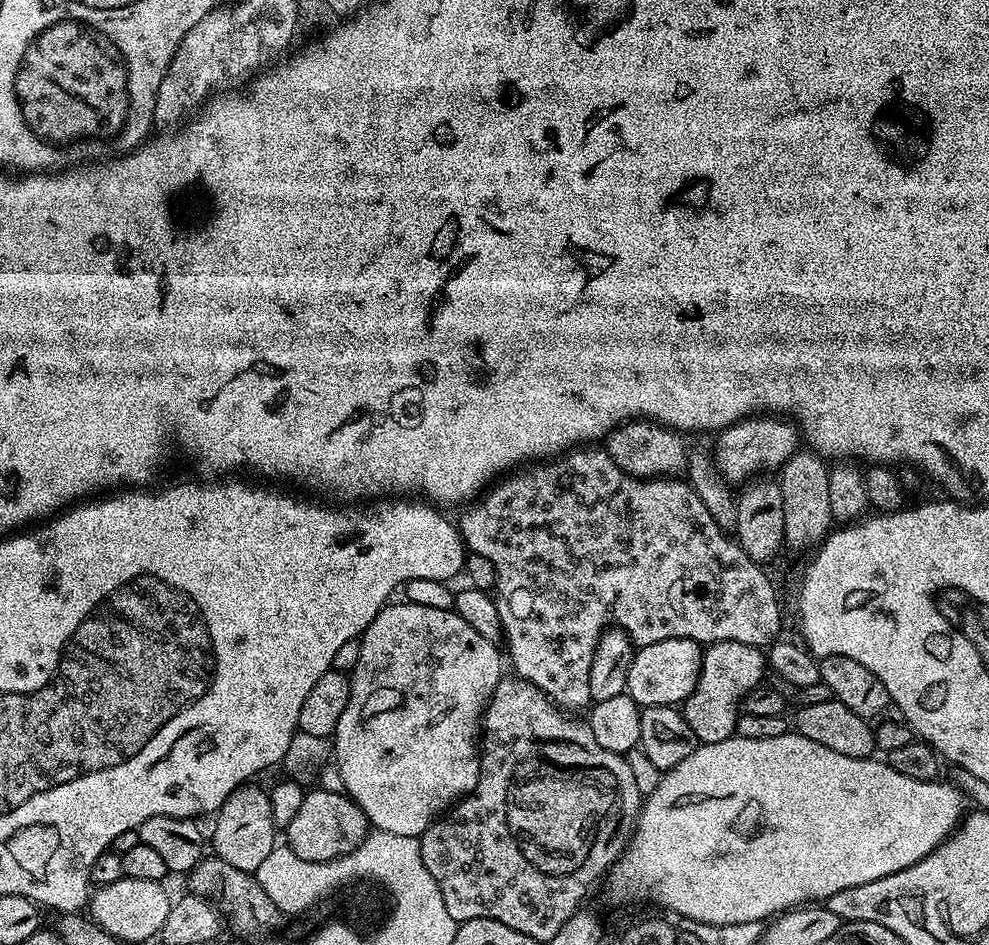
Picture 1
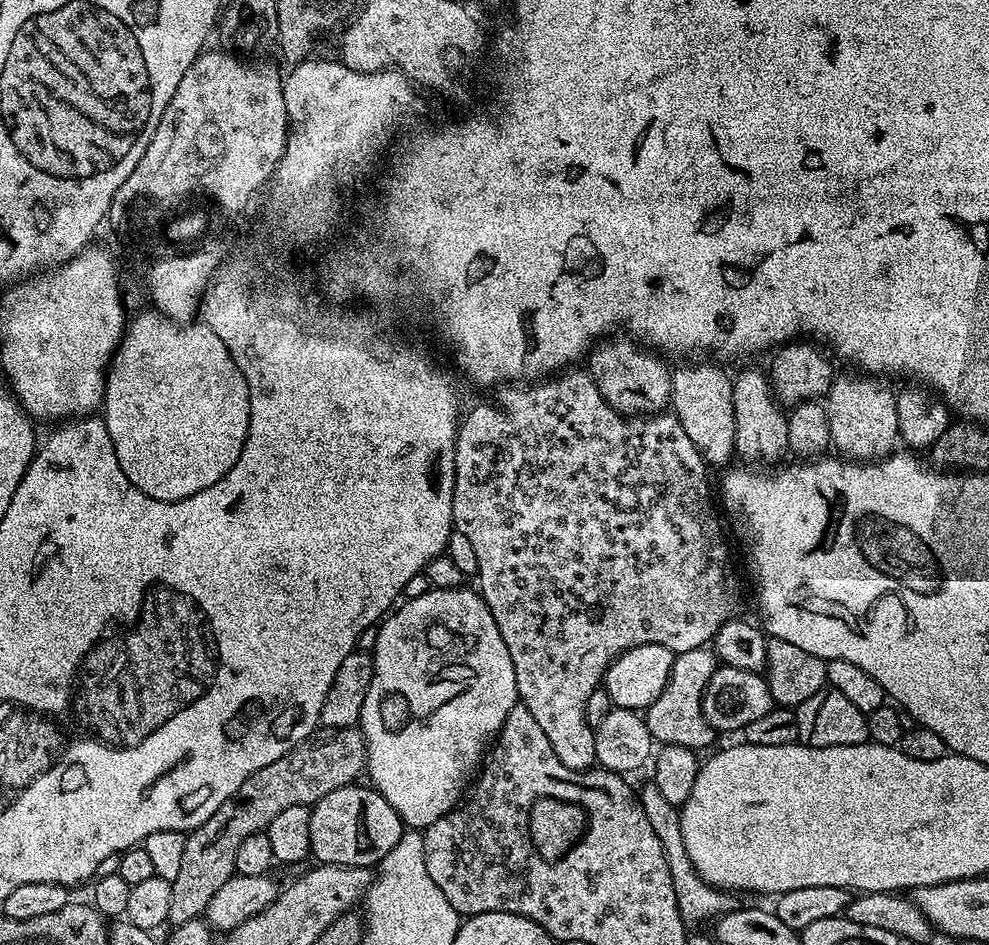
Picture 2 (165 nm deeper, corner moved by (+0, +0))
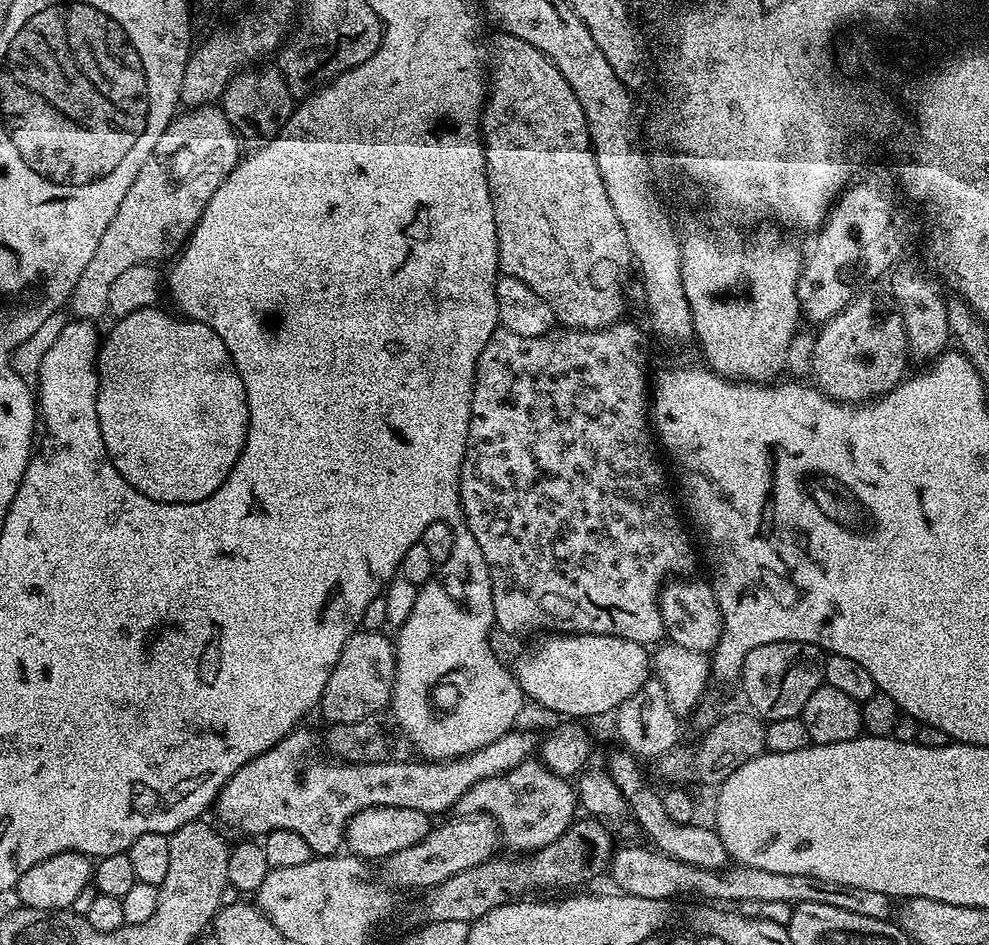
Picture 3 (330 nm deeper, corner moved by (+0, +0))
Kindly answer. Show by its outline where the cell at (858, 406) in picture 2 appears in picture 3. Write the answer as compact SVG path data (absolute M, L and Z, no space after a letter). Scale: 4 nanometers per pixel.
M857 298L846 306L846 310L842 310L834 318L830 318L822 325L822 327L815 333L816 341L812 347L812 376L814 377L815 387L819 388L824 395L831 398L831 400L841 400L843 404L862 404L879 400L880 397L886 395L890 390L894 390L896 385L901 380L905 379L906 373L909 371L908 364L910 365L910 357L907 346L906 327L903 326L903 318L899 314L888 316L888 312L884 308L879 308L872 300L863 300Z

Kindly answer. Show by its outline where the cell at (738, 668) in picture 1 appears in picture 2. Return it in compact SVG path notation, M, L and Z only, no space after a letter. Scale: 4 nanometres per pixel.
M705 646L675 653L670 678L662 694L658 694L658 698L654 698L654 702L646 710L649 732L657 745L673 744L674 746L686 746L693 750L713 747L711 744L714 730L710 722L706 722L702 702L706 686L712 675L716 673L717 667L716 653L711 647Z

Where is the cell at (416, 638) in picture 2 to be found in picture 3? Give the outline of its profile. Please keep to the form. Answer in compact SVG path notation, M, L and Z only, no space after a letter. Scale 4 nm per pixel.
M463 515L451 520L452 533L454 534L454 554L450 554L450 558L446 558L446 562L439 565L438 574L433 575L432 579L426 583L419 585L416 593L416 601L414 602L414 610L410 610L410 618L406 618L406 622L402 622L402 626L395 633L394 647L396 649L396 677L394 678L394 686L392 687L392 703L390 705L390 713L394 719L400 723L402 731L408 735L408 740L421 752L423 759L428 762L443 762L445 760L456 760L460 756L469 756L474 750L482 750L482 746L490 746L492 742L498 742L498 738L502 738L502 734L513 731L516 719L520 716L520 707L526 704L524 691L520 689L520 684L516 681L513 669L508 668L502 661L496 657L496 652L492 649L492 644L488 639L494 633L494 598L492 597L492 579L490 578L490 570L486 566L486 558L482 558L482 550L478 546L478 542L474 538L474 534L470 534L467 522L464 521Z

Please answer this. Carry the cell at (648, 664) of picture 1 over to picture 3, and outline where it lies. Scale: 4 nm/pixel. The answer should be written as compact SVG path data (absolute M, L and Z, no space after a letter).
M554 634L544 638L533 652L524 652L520 661L514 664L514 675L524 691L525 697L544 708L561 712L564 718L584 718L580 716L600 716L603 712L615 713L630 694L634 694L650 678L650 652L630 638L617 636L578 636L575 634Z

